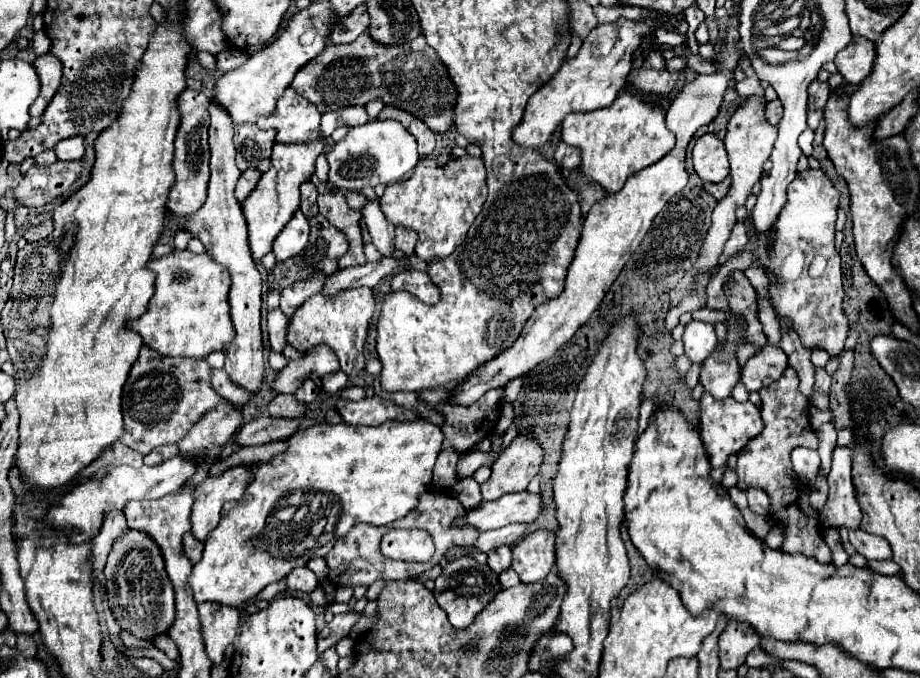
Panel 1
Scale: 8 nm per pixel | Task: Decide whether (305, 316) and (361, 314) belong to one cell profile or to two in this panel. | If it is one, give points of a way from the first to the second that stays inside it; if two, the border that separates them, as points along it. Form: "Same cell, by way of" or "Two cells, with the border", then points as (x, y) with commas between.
Same cell, by way of (333, 317)

